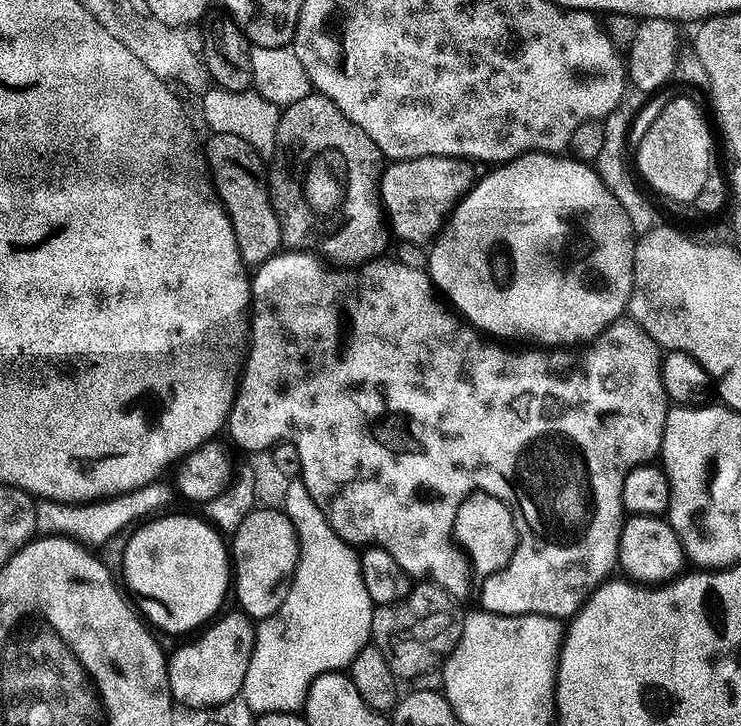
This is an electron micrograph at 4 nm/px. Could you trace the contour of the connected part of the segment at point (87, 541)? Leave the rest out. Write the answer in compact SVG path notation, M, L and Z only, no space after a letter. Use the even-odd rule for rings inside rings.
M166 480L148 483L138 490L128 491L125 495L111 496L106 500L92 501L88 504L62 504L52 501L39 501L35 510L35 524L39 535L67 536L92 548L104 544L114 534L125 531L128 524L135 525L160 511L163 511L176 498L173 485Z

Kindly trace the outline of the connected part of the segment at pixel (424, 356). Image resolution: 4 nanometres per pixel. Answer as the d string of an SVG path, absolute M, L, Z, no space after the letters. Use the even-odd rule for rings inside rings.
M284 250L259 265L251 273L250 279L250 343L246 348L246 359L228 415L226 432L248 454L265 451L264 440L287 442L295 446L302 458L300 476L306 490L310 490L310 498L318 502L318 510L326 514L326 522L330 522L332 529L347 544L386 550L386 554L390 554L390 558L394 558L394 562L398 562L398 566L402 566L402 570L406 570L413 579L438 584L458 602L463 602L464 584L470 583L470 578L464 577L467 556L456 553L453 547L454 517L458 512L456 500L468 497L472 488L488 488L488 492L496 492L496 496L504 496L504 500L512 504L512 512L516 512L516 524L520 524L520 552L516 552L516 560L512 560L512 568L508 568L504 576L492 576L492 580L484 584L483 611L503 616L571 618L579 612L592 592L615 573L612 571L617 571L620 535L626 519L622 486L630 470L651 464L659 457L670 407L668 395L662 386L662 349L635 320L615 320L602 335L581 347L576 357L563 356L560 353L563 351L545 350L540 346L528 346L525 352L519 352L516 349L519 347L505 346L481 334L457 315L438 295L425 269L402 266L402 262L394 258L377 258L369 260L367 264L337 270L325 266L307 251Z

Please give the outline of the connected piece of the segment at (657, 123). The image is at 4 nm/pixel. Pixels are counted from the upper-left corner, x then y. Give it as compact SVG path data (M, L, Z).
M676 96L656 117L640 140L636 164L644 180L656 192L672 200L695 201L706 183L712 164L712 132L700 108L688 96Z

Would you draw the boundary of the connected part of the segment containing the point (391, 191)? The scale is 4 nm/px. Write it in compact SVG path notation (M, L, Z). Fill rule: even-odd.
M427 156L413 160L394 160L380 174L380 203L386 213L390 232L397 241L409 240L415 244L427 245L440 235L447 219L457 204L478 179L477 165L468 158L459 156Z

